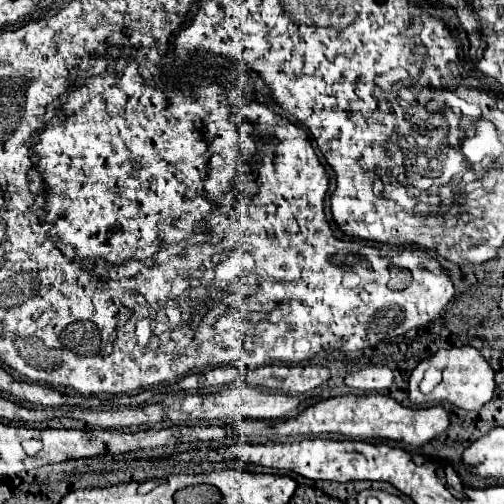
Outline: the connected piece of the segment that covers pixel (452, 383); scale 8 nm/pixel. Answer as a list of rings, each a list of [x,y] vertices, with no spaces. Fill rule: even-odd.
[[[453,347],[453,349],[441,349],[437,351],[433,357],[425,359],[423,363],[419,363],[411,377],[409,377],[409,399],[413,403],[429,403],[429,401],[449,401],[465,411],[479,411],[487,401],[491,401],[493,397],[493,389],[495,389],[495,381],[493,381],[493,369],[491,365],[481,357],[481,353],[473,347]],[[427,367],[437,367],[443,373],[441,383],[427,395],[423,395],[419,391],[419,383],[423,379],[423,373]]]

